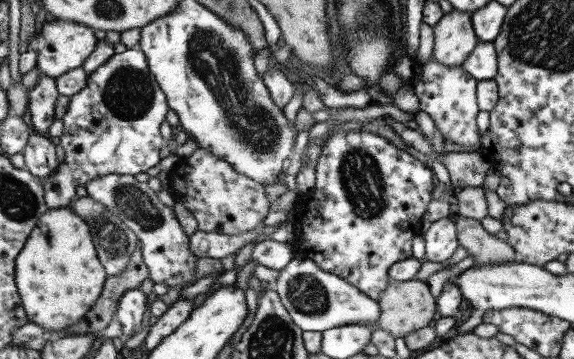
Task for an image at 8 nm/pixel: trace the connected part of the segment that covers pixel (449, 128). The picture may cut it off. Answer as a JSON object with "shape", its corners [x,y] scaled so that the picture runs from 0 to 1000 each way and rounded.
{"shape":[[[753,156],[739,187],[726,187],[721,223],[733,301],[756,337],[758,354],[767,362],[774,390],[805,409],[819,404],[836,415],[841,368],[836,365],[829,337],[838,306],[831,273],[834,220],[812,195],[774,181]]]}

